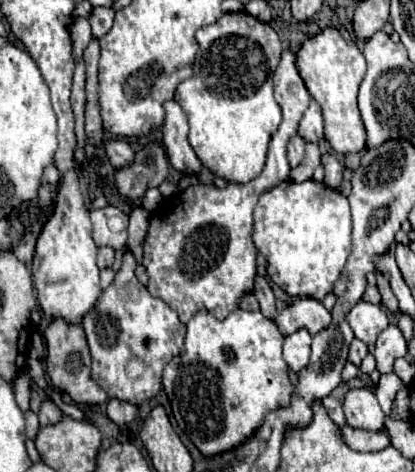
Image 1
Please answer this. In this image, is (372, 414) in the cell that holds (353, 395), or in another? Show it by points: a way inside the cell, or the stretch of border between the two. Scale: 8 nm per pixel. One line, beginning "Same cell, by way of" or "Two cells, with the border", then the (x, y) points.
Same cell, by way of (364, 401)

